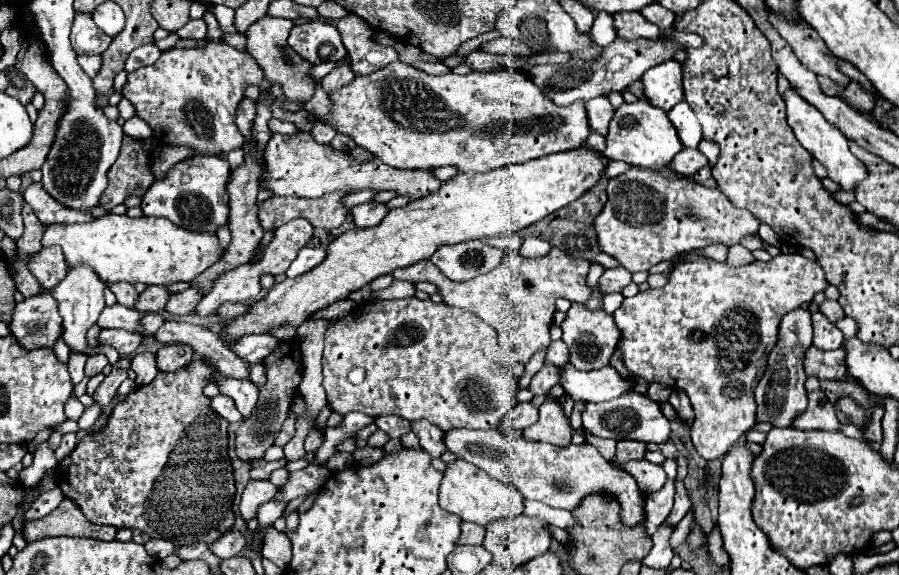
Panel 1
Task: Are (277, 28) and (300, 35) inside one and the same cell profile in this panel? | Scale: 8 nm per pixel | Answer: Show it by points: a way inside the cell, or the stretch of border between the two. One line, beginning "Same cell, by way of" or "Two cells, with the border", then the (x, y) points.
Two cells, with the border (294, 25), (294, 27), (291, 29), (287, 43), (295, 53), (298, 53), (298, 56), (302, 57), (302, 60), (308, 61), (312, 66)

